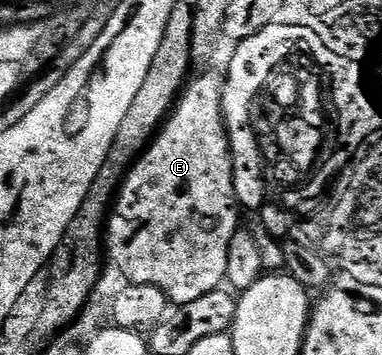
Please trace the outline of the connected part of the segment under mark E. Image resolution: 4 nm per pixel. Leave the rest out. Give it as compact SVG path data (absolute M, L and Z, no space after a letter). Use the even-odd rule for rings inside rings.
M206 73L189 82L183 88L168 120L161 126L160 132L153 138L152 144L143 152L142 156L134 162L127 172L112 205L112 212L108 217L108 224L104 229L104 241L108 246L108 257L114 260L114 265L126 276L125 280L131 285L151 285L164 291L167 302L175 306L187 305L200 295L208 295L214 289L223 288L228 271L228 247L232 243L234 234L239 232L238 213L239 206L234 200L234 180L232 179L232 163L230 159L230 141L226 138L226 123L222 119L222 81L214 73Z

